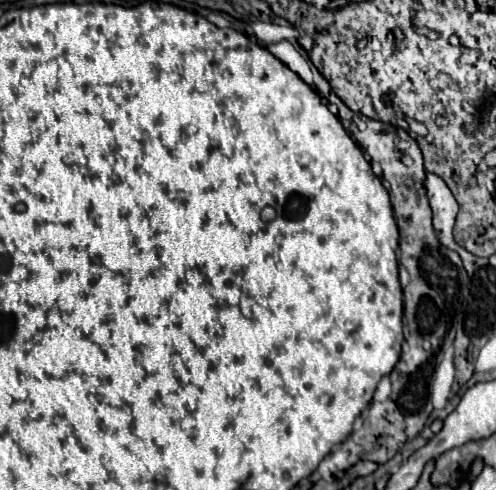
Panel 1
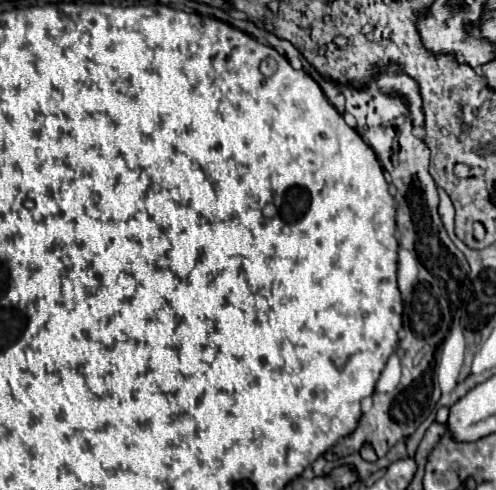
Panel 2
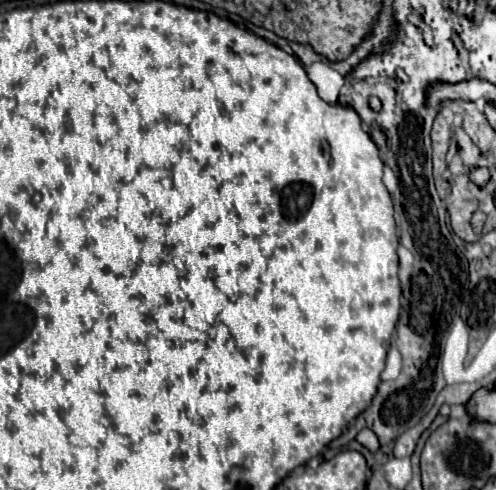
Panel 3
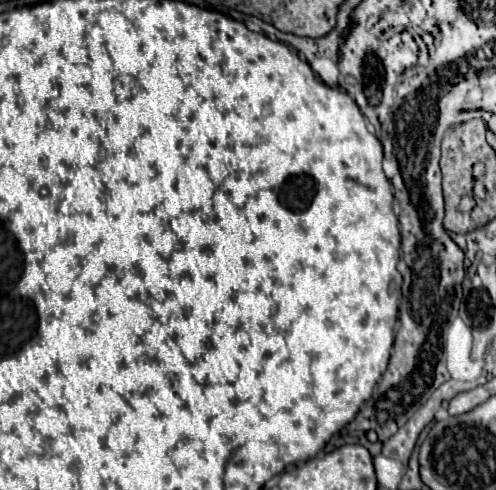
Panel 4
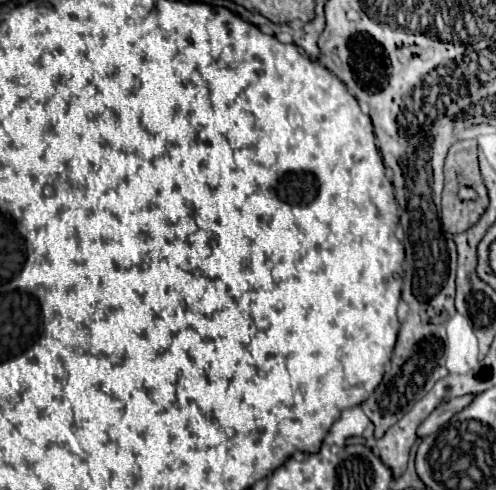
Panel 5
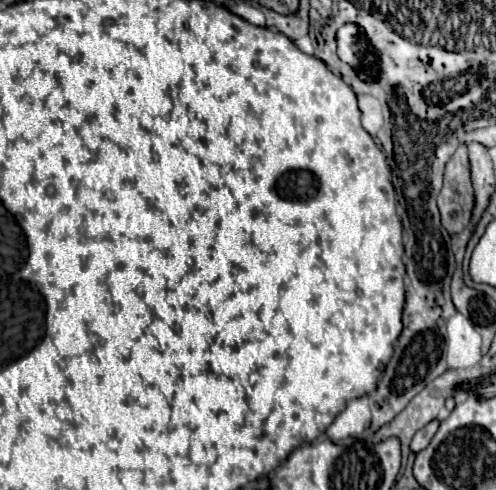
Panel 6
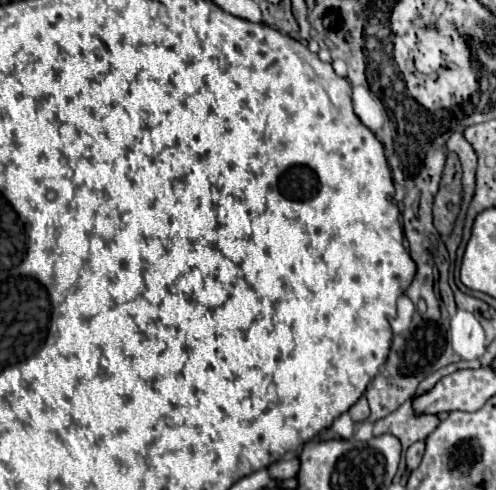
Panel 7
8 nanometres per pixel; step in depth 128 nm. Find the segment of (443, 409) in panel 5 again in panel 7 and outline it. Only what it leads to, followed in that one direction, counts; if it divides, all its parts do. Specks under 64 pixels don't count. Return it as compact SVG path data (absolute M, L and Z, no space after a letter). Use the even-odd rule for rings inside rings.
M424 440L414 442L414 444L406 450L406 464L408 464L408 472L410 472L410 470L414 470L414 468L420 464L422 454L424 454Z

